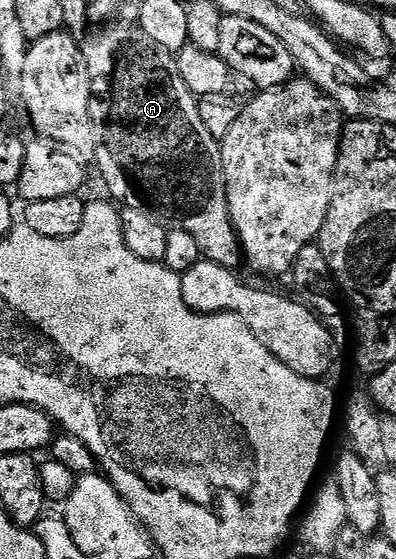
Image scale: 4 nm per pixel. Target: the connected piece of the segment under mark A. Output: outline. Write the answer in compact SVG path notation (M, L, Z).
M122 23L117 27L106 27L103 33L98 33L95 37L90 37L87 41L81 42L82 54L88 63L88 75L90 76L90 114L92 115L92 127L94 128L94 152L93 160L98 160L98 169L102 172L102 181L106 184L106 189L111 193L119 206L140 207L149 213L155 213L157 217L167 226L183 229L196 239L200 246L203 258L216 263L225 269L237 270L238 264L241 266L244 261L244 254L238 243L238 233L234 230L234 225L230 222L230 212L228 211L228 199L226 198L226 180L222 170L222 159L220 156L220 141L215 130L204 119L200 119L198 110L198 98L192 91L188 91L188 83L180 79L178 70L178 59L173 52L165 50L160 43L148 39L144 31L130 23Z

